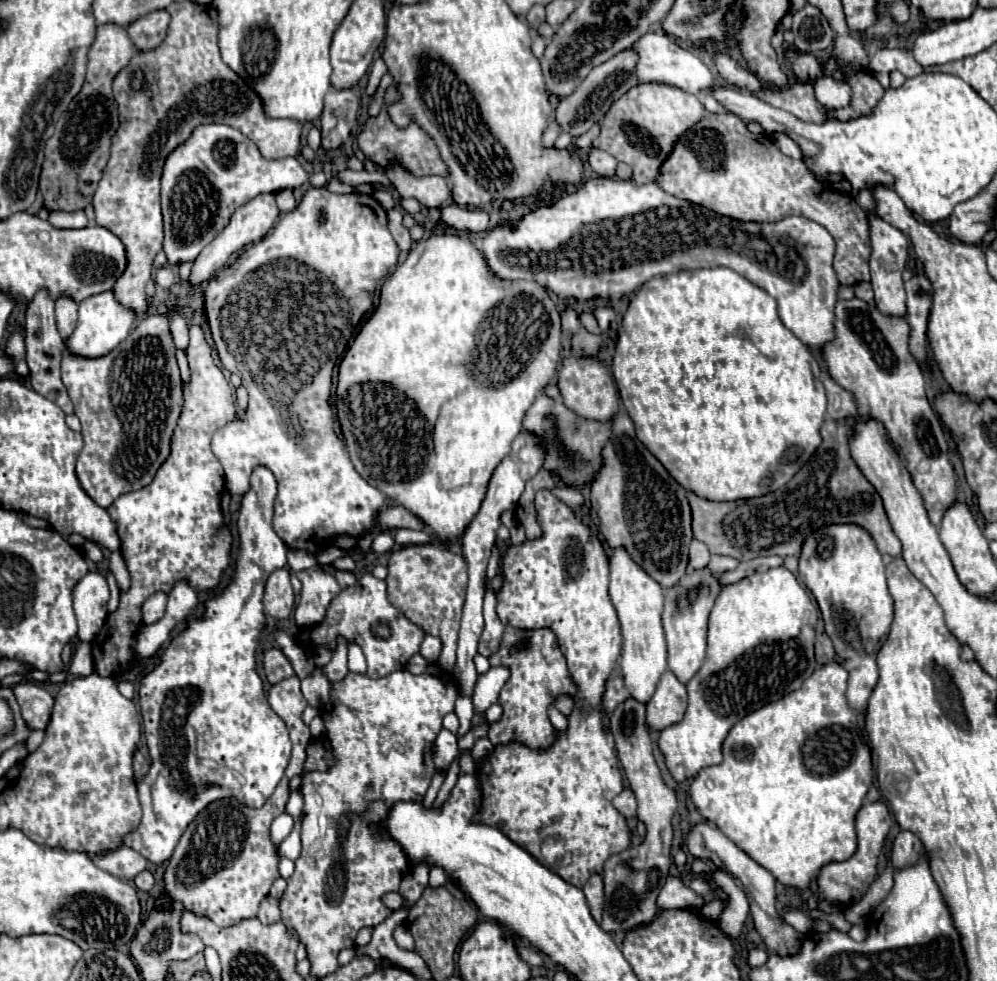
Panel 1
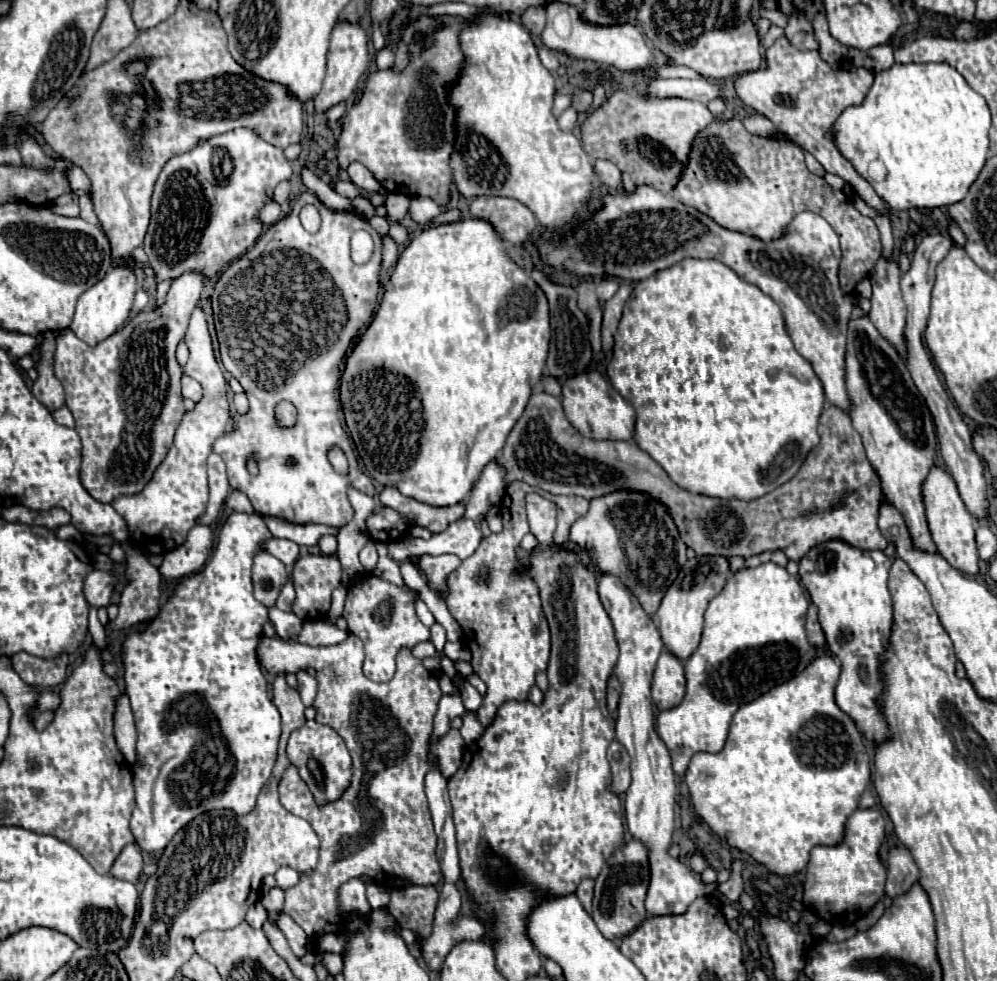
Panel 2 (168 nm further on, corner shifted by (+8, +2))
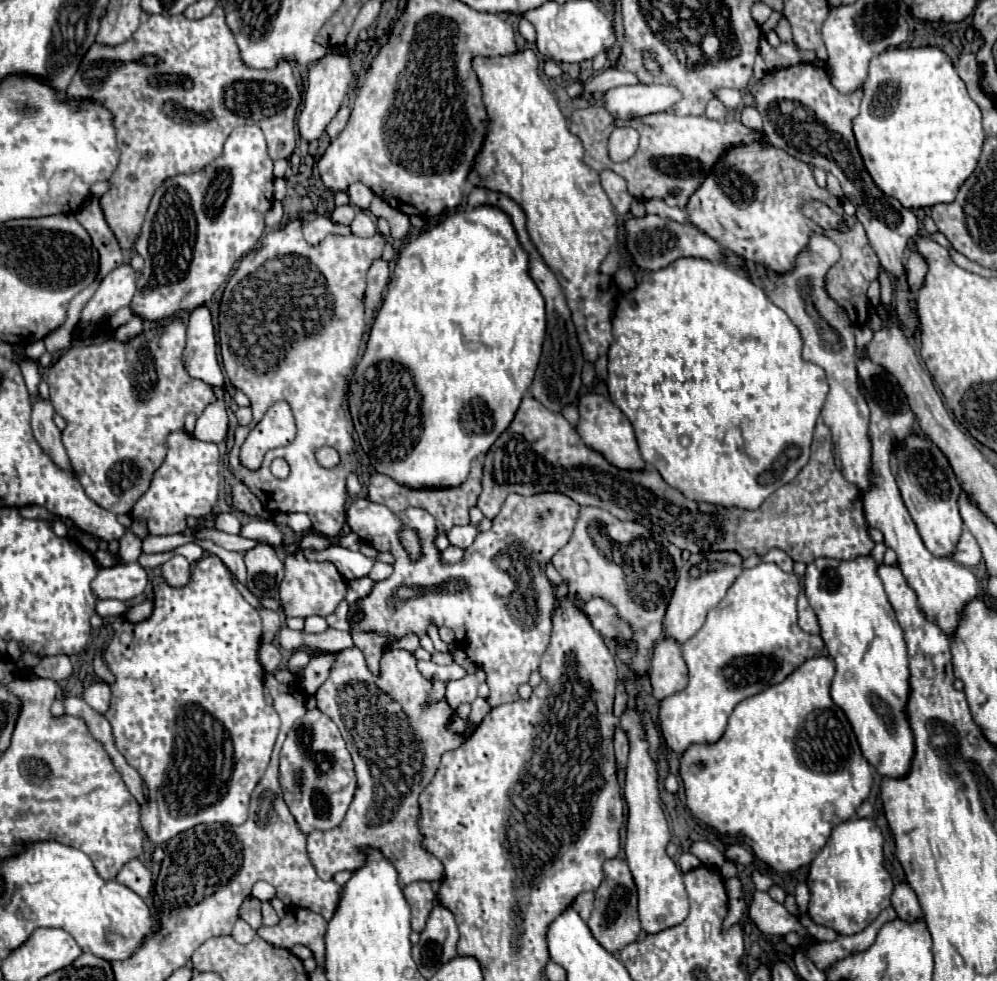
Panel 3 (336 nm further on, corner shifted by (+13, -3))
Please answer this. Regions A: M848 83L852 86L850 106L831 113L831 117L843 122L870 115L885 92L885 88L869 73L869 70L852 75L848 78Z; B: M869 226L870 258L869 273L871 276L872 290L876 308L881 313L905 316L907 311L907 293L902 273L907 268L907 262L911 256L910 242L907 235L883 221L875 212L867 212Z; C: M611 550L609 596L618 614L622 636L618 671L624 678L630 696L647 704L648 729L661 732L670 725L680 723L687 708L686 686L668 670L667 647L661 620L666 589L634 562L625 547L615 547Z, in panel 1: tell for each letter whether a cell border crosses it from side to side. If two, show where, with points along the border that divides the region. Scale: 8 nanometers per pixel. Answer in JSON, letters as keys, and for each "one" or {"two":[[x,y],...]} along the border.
{"A":"one","B":"one","C":{"two":[[667,669],[659,677],[647,703]]}}

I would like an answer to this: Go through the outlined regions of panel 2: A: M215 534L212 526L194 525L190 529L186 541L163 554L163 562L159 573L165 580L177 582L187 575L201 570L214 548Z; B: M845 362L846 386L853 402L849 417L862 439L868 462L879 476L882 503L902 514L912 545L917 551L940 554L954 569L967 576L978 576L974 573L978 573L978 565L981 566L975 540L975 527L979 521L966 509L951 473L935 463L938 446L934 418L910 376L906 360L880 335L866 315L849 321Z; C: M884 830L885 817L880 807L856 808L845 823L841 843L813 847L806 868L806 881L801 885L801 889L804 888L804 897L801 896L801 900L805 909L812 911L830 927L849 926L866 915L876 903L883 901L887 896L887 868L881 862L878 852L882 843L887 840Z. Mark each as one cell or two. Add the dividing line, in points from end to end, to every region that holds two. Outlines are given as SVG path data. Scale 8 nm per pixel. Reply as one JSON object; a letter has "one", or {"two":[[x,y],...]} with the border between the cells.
{"A":"one","B":{"two":[[935,464],[929,468],[921,481],[920,492],[925,518],[937,553]]},"C":"one"}

